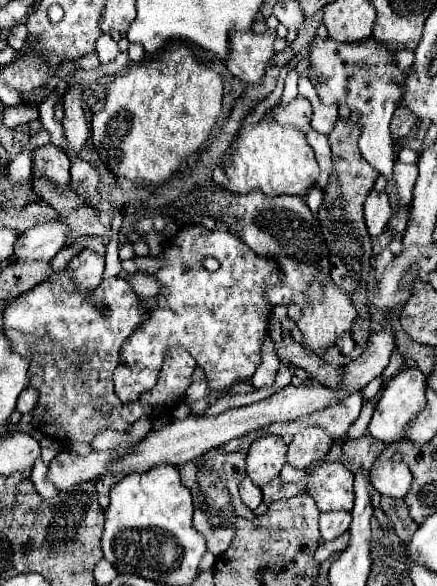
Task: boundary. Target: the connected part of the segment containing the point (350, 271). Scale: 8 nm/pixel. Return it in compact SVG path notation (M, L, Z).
M338 121L330 137L330 147L334 155L334 173L330 185L324 189L324 203L318 209L320 227L326 239L326 245L330 249L330 263L332 263L332 281L342 289L346 295L352 295L356 287L360 287L368 273L370 273L370 257L372 257L372 245L370 235L364 225L362 205L370 189L374 187L374 181L378 177L378 171L364 161L360 149L358 149L358 137L360 129L350 129L350 123Z

